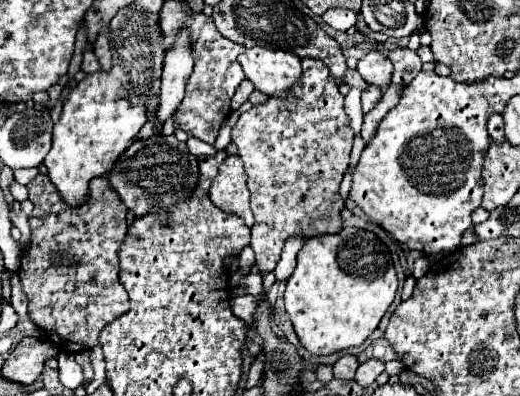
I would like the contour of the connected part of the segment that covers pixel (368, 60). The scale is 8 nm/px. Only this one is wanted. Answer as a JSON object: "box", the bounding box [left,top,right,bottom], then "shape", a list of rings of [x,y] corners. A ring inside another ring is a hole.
{"box":[357,50,393,90],"shape":[[[375,50],[375,52],[365,54],[365,56],[357,62],[357,72],[361,74],[361,78],[363,78],[367,84],[385,90],[385,88],[391,84],[393,64],[389,64],[389,58],[385,58],[381,52]]]}

